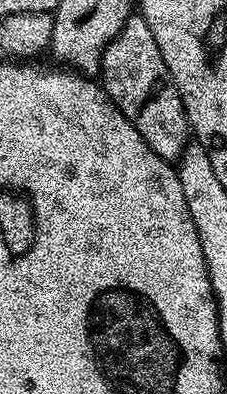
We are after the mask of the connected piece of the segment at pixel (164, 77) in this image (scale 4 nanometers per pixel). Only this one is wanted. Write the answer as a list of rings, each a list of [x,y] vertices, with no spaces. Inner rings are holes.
[[[133,16],[125,28],[112,42],[107,45],[103,53],[101,67],[101,85],[111,102],[123,115],[141,132],[141,140],[161,156],[161,160],[175,164],[183,157],[189,139],[192,137],[191,125],[187,122],[185,104],[169,76],[169,68],[165,68],[165,59],[161,56],[161,48],[157,48],[157,40],[153,40],[153,32],[149,32],[149,24],[144,18]]]

